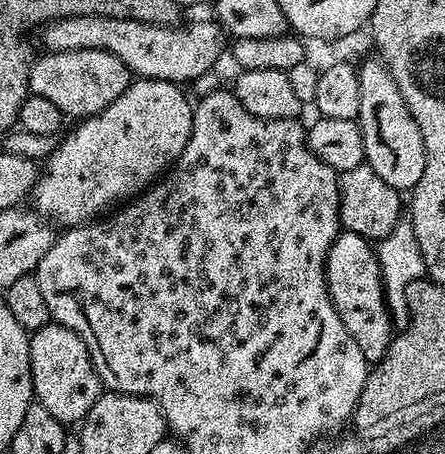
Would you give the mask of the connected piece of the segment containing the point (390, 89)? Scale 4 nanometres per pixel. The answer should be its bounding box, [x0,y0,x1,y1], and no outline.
[356,57,425,192]

